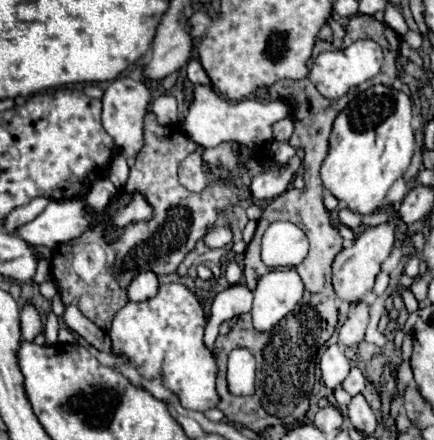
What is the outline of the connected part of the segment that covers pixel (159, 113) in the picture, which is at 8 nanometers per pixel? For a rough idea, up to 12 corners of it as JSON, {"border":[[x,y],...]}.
{"border":[[170,94],[152,104],[158,124],[178,122],[178,102]]}

